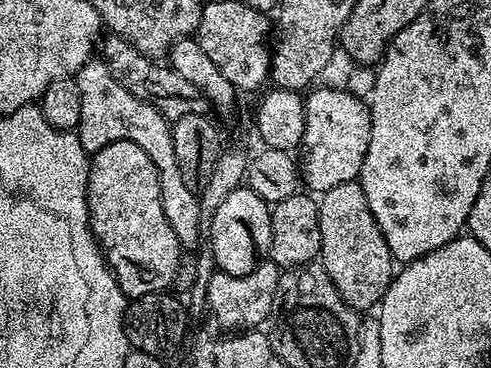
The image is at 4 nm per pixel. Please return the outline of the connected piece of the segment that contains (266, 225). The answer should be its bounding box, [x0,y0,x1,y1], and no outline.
[208,188,272,276]

